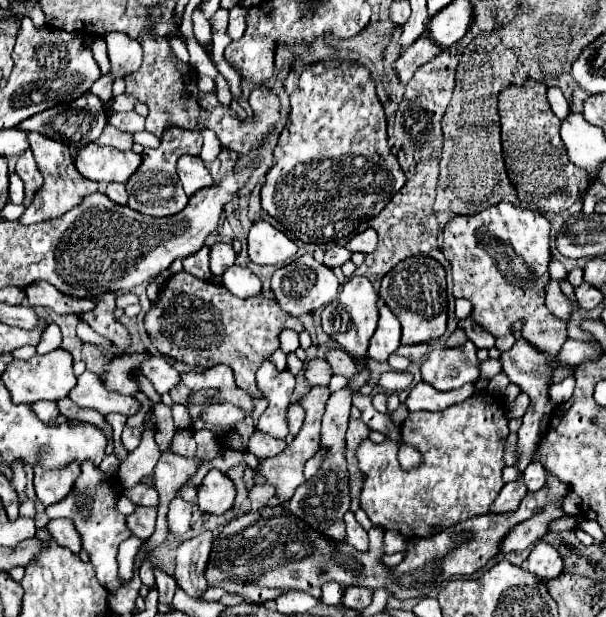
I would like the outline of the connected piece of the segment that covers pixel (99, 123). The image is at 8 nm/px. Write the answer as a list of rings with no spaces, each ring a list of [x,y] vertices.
[[[90,93],[90,95],[82,95],[82,99],[74,99],[74,103],[64,103],[64,105],[52,107],[50,111],[42,111],[38,115],[32,115],[30,119],[18,123],[16,129],[22,129],[26,133],[36,131],[36,133],[42,133],[50,139],[58,139],[60,143],[66,143],[72,149],[80,149],[86,143],[96,141],[98,135],[102,133],[102,129],[106,127],[106,123],[108,123],[108,117],[102,107],[102,101]]]

